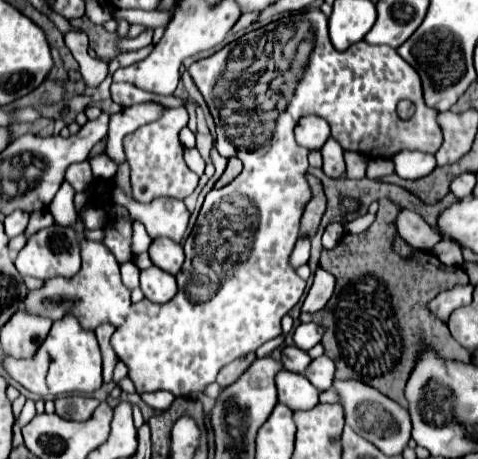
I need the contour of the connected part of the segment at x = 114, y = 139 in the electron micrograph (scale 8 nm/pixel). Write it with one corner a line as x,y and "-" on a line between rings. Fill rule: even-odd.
145,101
145,103
137,103
131,107
125,107
119,113
111,115
111,129
109,129
109,141
105,147
105,153
117,161
123,163
125,161
125,151
123,151
123,137
127,133
133,133
135,129
143,127
145,123
155,121
155,117
159,117
159,113
163,113
163,105
155,103
155,101

